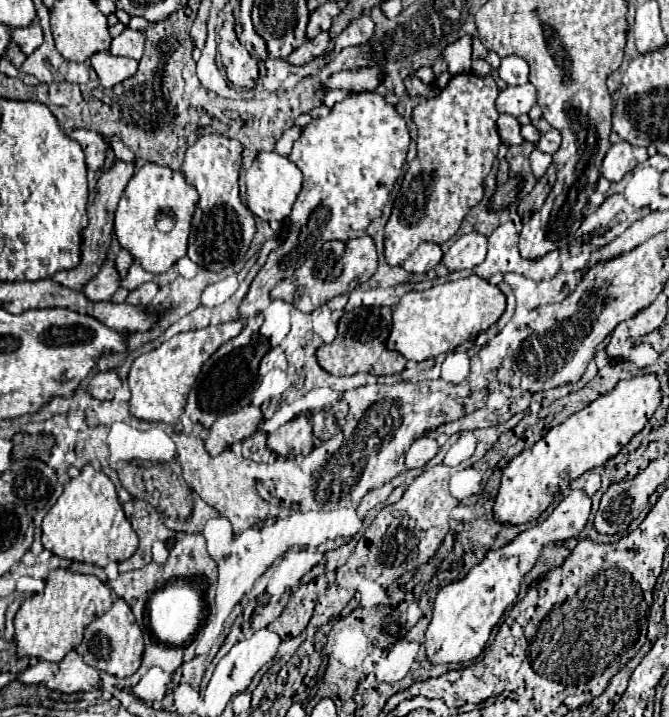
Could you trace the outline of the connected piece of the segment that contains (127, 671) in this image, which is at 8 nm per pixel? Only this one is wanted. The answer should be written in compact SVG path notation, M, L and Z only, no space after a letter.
M116 599L114 605L110 607L110 611L96 617L86 627L84 641L78 645L78 653L82 655L84 663L88 663L104 673L116 675L116 677L128 677L128 675L136 673L140 667L140 661L142 661L142 651L144 651L142 631L124 599Z

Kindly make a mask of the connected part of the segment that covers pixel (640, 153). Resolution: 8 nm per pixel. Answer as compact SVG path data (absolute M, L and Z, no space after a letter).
M620 141L608 149L604 163L600 167L600 175L608 181L620 181L626 173L630 173L636 165L644 163L646 159L646 147L636 147L628 141Z

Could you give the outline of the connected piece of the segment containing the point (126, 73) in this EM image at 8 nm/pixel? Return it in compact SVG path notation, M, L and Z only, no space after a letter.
M94 53L90 63L104 87L114 87L124 79L132 77L138 69L138 61L126 57L114 57L110 53Z

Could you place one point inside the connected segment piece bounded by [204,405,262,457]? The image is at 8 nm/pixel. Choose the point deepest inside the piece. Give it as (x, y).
(228, 429)

